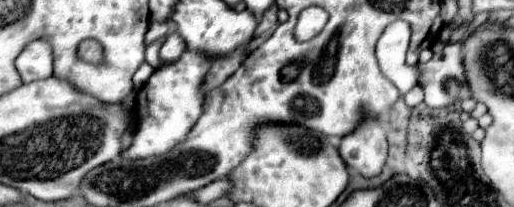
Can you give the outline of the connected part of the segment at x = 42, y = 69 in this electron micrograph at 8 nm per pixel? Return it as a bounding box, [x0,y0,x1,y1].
[16,40,52,82]

